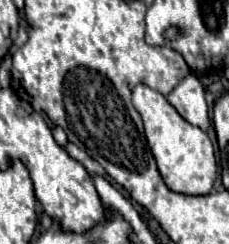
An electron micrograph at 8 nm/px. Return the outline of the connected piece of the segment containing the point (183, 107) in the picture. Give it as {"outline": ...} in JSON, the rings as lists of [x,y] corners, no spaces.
{"outline":[[[194,75],[184,77],[180,85],[172,89],[172,93],[168,95],[168,101],[188,123],[200,127],[202,131],[208,131],[210,107],[206,103],[206,91]]]}

